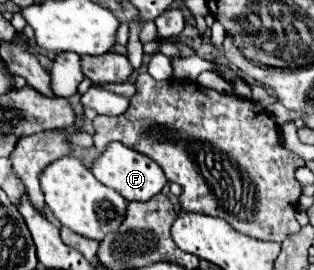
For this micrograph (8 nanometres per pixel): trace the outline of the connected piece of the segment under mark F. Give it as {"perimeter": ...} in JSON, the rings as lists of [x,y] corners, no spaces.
{"perimeter":[[[112,142],[108,144],[106,152],[94,162],[92,166],[92,174],[108,188],[116,190],[124,200],[128,202],[146,202],[150,200],[152,196],[156,196],[164,186],[166,186],[166,176],[162,172],[162,168],[152,162],[150,158],[144,158],[140,156],[140,152],[136,150],[128,150],[124,144],[120,142]]]}

